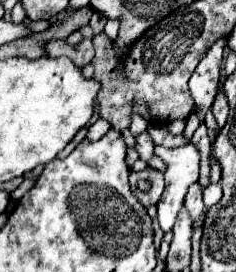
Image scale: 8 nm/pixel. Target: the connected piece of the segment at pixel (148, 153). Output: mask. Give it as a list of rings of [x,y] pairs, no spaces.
[[[141,133],[139,137],[137,137],[137,153],[139,153],[139,157],[147,163],[147,161],[151,161],[153,159],[153,155],[155,155],[155,143],[151,141],[151,137],[149,137],[149,133]]]

